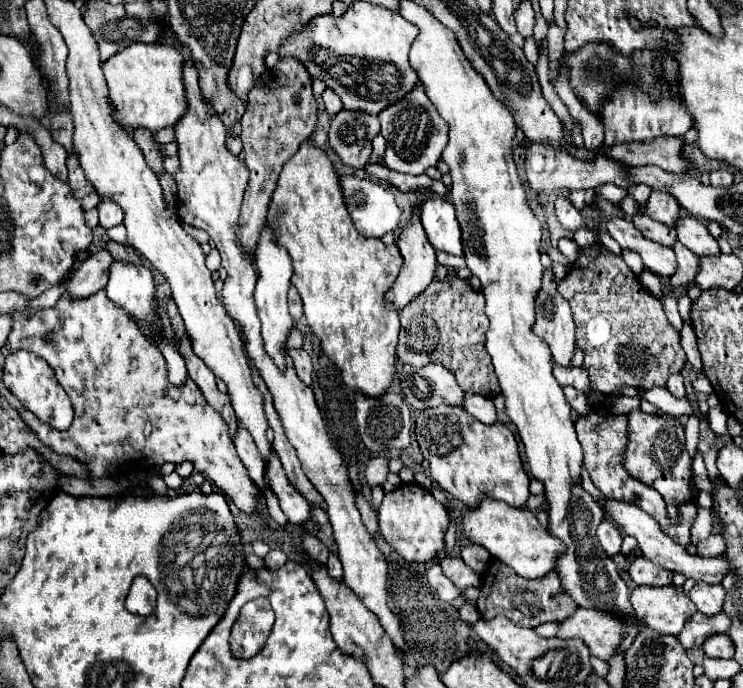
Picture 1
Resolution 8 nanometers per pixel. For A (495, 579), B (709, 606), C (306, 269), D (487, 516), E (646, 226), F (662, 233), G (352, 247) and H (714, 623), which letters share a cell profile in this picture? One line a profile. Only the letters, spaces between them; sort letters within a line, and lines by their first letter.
A
B
C G
D
E F
H

